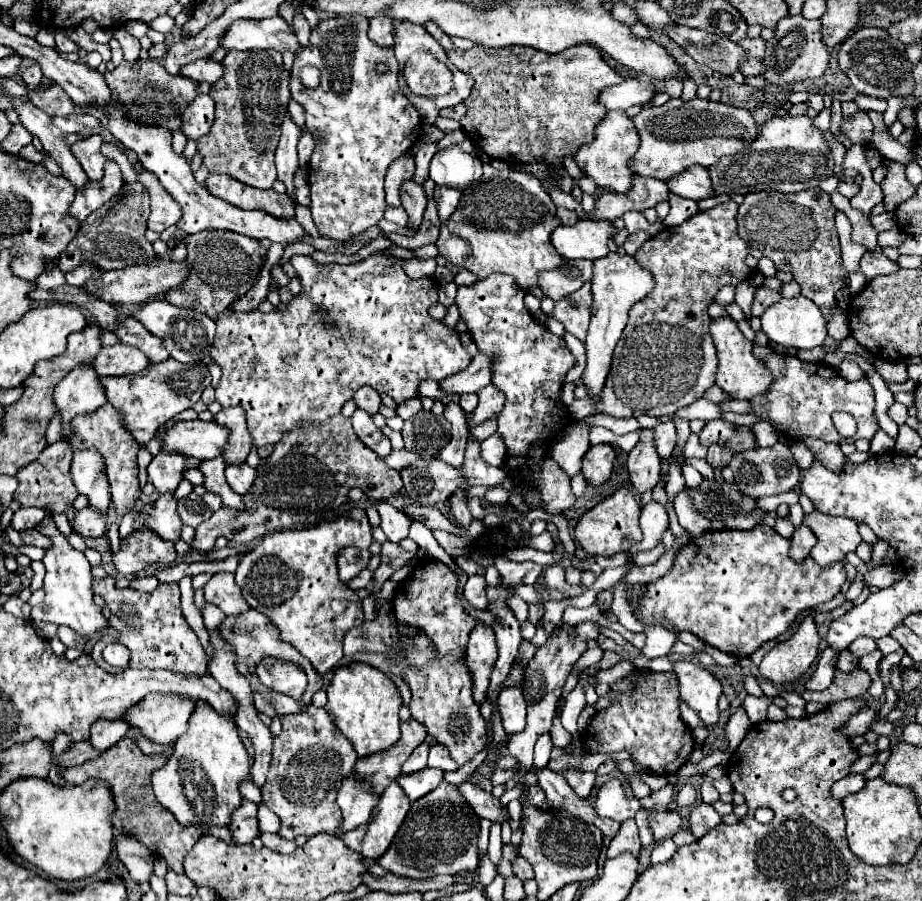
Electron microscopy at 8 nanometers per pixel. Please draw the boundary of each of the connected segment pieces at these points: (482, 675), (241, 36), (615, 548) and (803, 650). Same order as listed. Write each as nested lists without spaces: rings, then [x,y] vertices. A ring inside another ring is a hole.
[[[478,623],[474,631],[470,633],[468,641],[468,671],[472,675],[472,697],[476,699],[478,705],[486,699],[488,683],[490,683],[490,673],[496,663],[498,651],[496,651],[496,637],[492,627]]]
[[[276,15],[270,19],[236,19],[232,27],[220,39],[220,47],[226,51],[244,51],[244,49],[276,49],[298,53],[298,39],[290,31],[288,23]]]
[[[622,487],[614,495],[610,495],[608,499],[604,499],[596,507],[592,507],[590,511],[586,511],[580,517],[580,521],[574,529],[574,535],[576,535],[580,547],[586,553],[610,557],[610,555],[616,555],[616,553],[624,553],[634,543],[642,541],[642,531],[640,531],[640,525],[638,525],[638,517],[640,517],[640,505],[638,505],[634,493],[628,487]]]
[[[806,617],[790,639],[778,643],[772,651],[766,653],[758,665],[760,675],[774,685],[786,685],[800,679],[816,659],[818,643],[820,637],[816,623],[812,617]]]

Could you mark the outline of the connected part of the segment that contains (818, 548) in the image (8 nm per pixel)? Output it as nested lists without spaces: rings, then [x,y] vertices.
[[[814,509],[812,513],[804,513],[802,521],[818,539],[818,543],[812,547],[810,557],[816,559],[816,563],[822,567],[834,561],[842,561],[862,543],[856,521],[848,517],[832,517]]]

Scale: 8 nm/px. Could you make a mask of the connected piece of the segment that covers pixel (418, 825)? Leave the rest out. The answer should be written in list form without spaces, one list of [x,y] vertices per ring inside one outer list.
[[[442,781],[434,791],[412,803],[388,851],[376,863],[394,875],[412,879],[474,871],[478,867],[478,833],[478,815],[468,807],[456,785]]]

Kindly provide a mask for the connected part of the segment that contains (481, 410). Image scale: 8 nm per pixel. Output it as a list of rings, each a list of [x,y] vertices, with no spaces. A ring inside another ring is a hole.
[[[488,385],[484,387],[480,393],[478,393],[480,401],[478,401],[478,407],[474,409],[474,413],[468,415],[468,425],[476,427],[480,423],[484,423],[486,419],[490,417],[496,417],[500,413],[500,409],[504,407],[504,395],[502,391],[498,391],[496,387]]]

